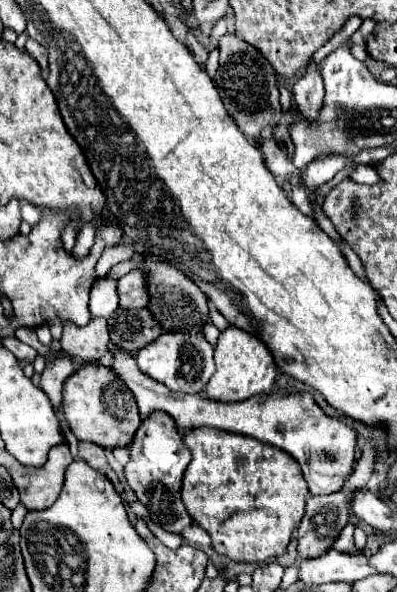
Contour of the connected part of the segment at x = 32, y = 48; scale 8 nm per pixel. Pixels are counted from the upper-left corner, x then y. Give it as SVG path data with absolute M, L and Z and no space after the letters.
M28 39L26 41L26 51L40 63L40 67L48 67L48 53L46 53L46 49L40 43Z

